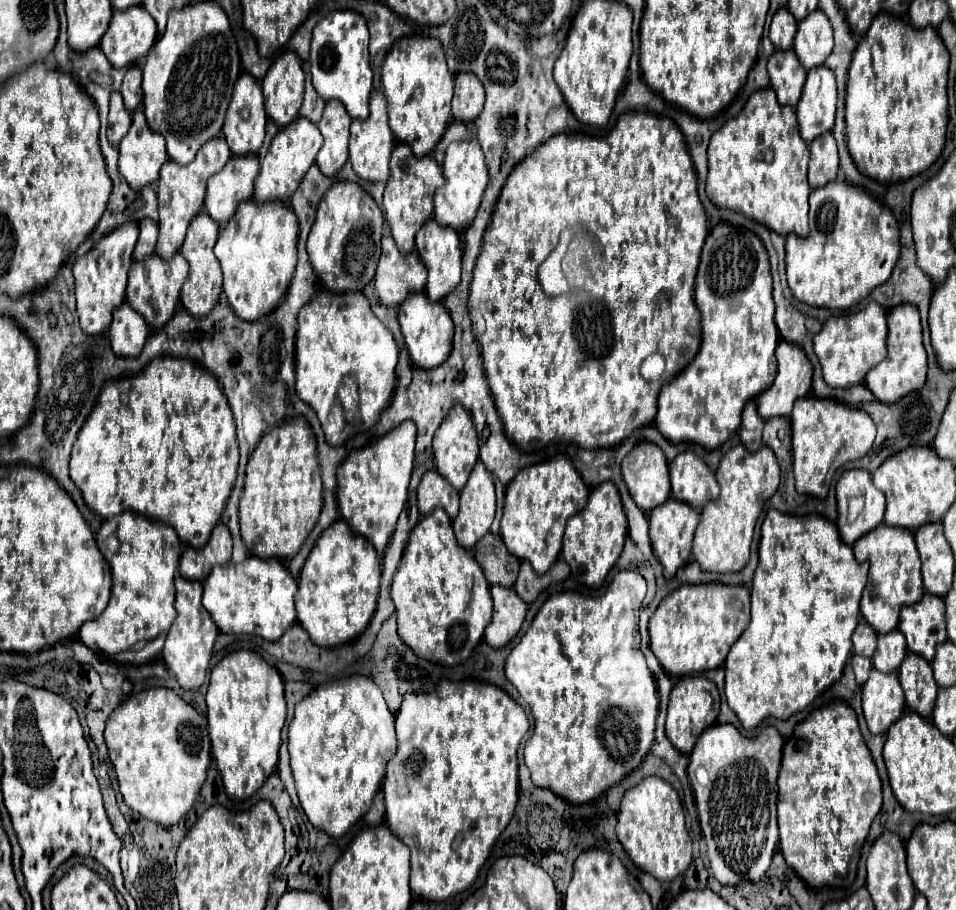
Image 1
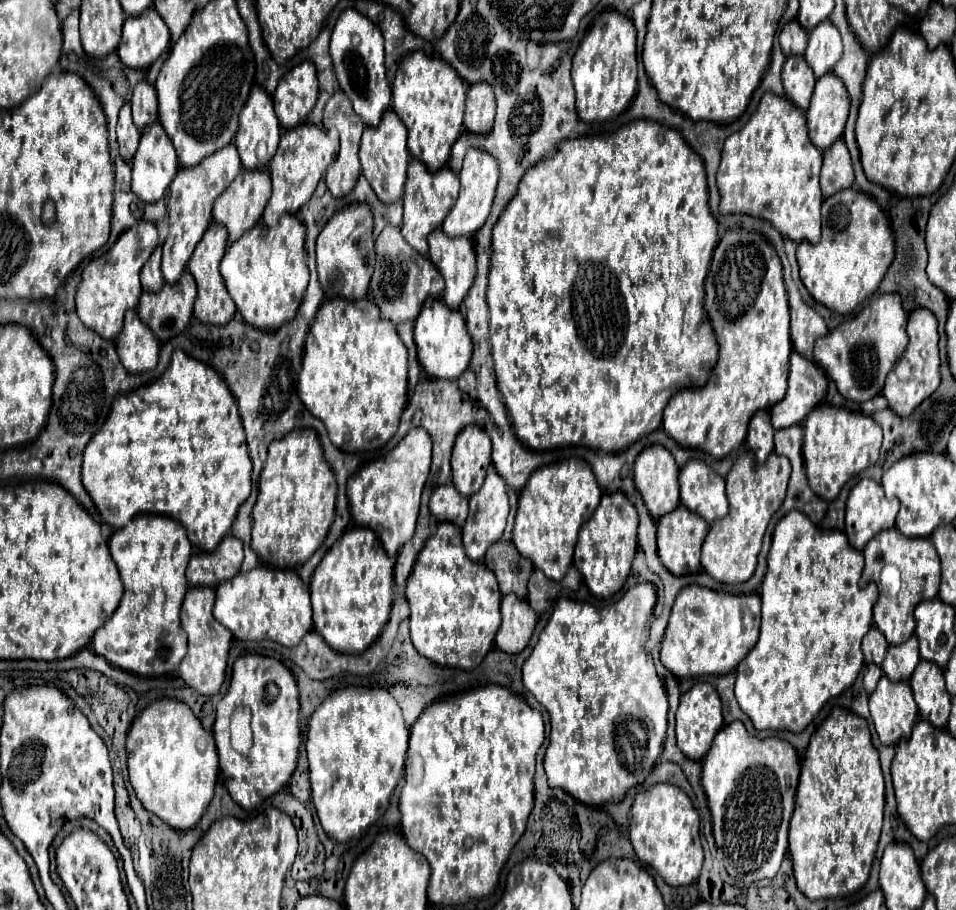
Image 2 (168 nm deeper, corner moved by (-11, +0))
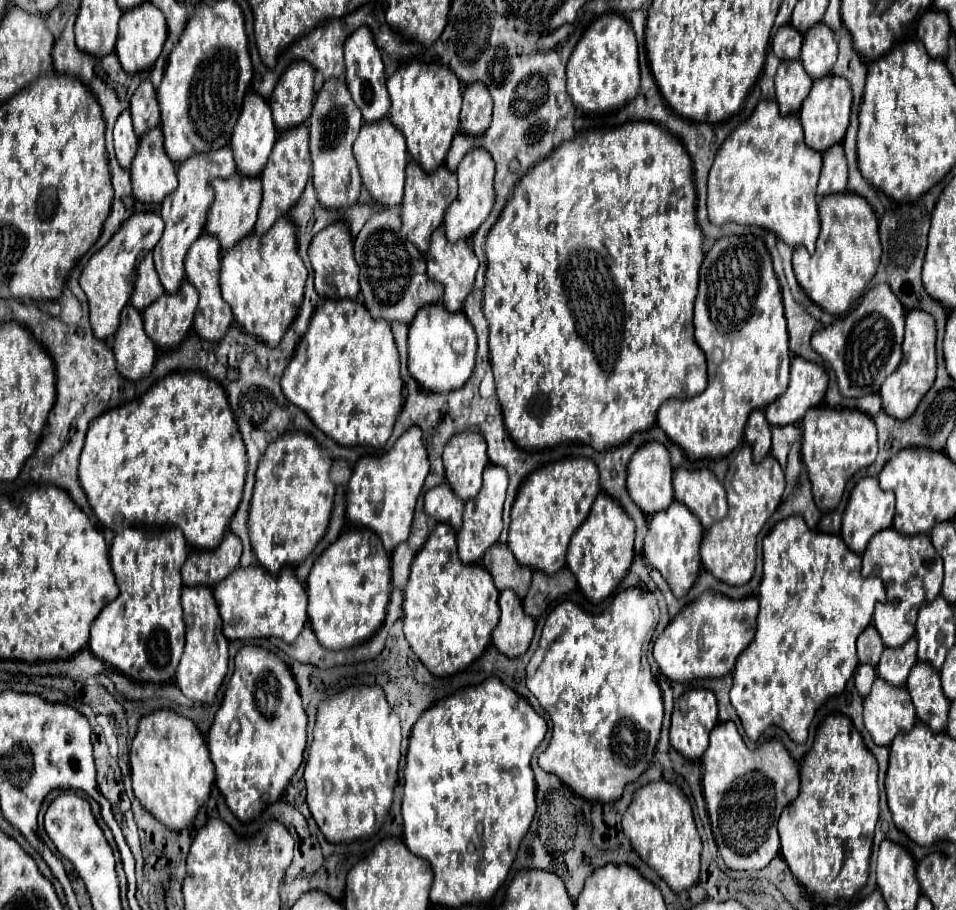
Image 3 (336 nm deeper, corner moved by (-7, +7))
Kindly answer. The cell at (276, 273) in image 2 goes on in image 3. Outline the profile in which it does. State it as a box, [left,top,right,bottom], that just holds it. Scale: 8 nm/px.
[220,217,306,347]

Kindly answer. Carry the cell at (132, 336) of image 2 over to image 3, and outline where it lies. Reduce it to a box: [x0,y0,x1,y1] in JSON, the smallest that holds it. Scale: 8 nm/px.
[114,303,156,379]

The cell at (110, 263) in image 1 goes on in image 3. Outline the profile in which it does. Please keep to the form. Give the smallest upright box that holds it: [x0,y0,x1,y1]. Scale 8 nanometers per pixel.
[80,213,164,339]

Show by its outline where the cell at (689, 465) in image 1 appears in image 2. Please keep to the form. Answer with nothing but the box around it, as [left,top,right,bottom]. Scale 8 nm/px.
[680,460,728,524]

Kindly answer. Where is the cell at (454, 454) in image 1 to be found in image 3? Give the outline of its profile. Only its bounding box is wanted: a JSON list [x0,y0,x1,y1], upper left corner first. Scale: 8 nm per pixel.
[444,431,488,501]

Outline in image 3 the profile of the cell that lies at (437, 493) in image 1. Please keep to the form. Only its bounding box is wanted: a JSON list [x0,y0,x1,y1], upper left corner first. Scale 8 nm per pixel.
[424,483,464,531]

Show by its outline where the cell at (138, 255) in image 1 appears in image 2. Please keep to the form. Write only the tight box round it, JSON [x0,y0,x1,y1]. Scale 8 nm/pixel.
[142,244,164,290]

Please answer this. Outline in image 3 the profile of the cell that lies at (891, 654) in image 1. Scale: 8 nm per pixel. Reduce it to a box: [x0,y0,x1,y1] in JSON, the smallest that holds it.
[876,637,918,687]

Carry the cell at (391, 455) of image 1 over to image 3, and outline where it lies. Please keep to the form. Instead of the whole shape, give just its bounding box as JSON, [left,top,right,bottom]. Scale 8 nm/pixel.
[346,427,430,553]

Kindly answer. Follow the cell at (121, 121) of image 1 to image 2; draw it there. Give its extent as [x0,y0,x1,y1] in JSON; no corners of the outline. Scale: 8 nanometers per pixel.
[118,102,140,160]

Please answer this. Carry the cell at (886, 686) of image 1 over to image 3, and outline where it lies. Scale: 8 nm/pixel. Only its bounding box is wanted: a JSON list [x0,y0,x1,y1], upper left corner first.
[864,679,916,747]

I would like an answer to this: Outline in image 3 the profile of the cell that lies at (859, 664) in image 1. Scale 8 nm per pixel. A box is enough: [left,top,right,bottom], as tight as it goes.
[854,665,876,697]

